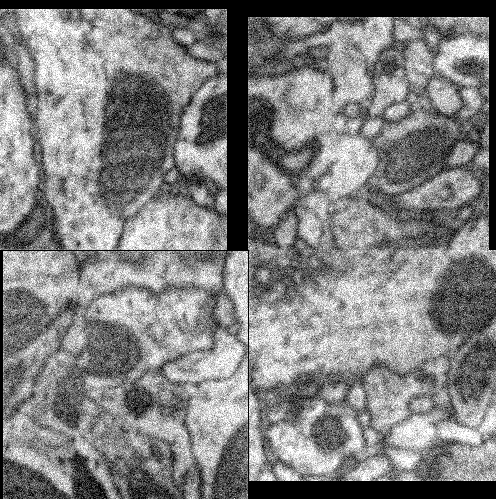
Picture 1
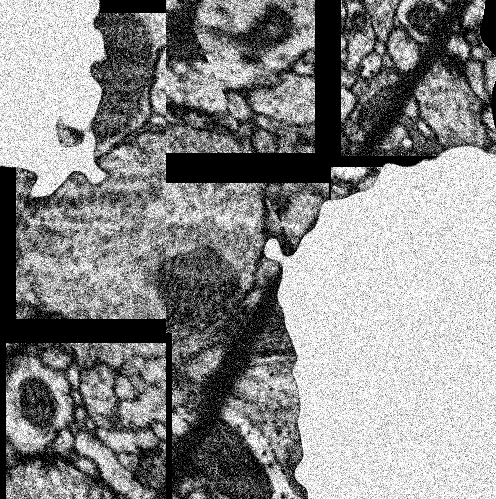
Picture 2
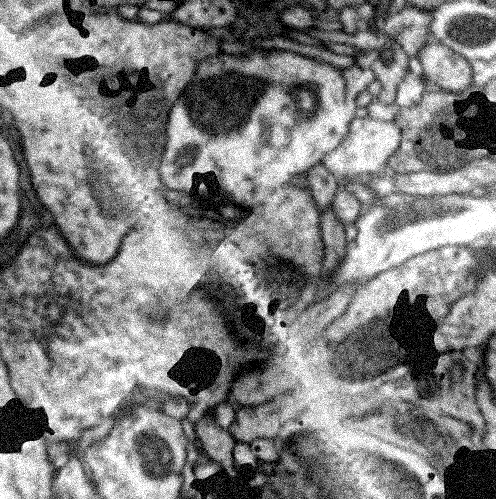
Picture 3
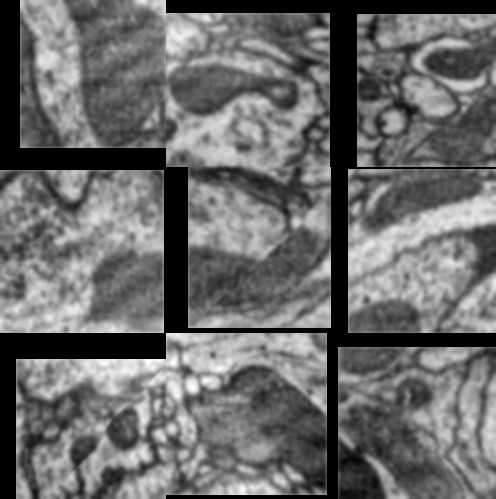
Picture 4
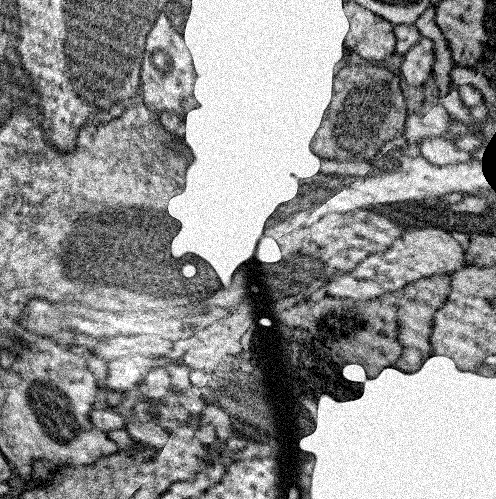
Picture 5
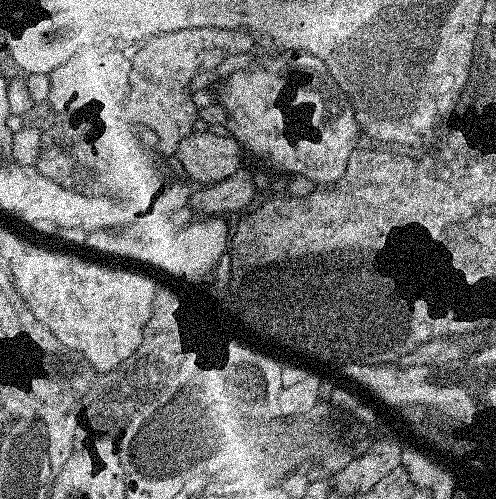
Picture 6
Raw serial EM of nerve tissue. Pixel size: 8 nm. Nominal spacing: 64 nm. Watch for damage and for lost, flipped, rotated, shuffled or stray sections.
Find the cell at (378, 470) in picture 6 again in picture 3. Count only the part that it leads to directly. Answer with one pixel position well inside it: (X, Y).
(144, 463)

